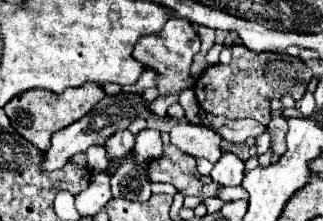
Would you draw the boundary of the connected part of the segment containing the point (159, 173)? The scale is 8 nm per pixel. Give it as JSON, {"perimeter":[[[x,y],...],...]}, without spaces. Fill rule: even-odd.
{"perimeter":[[[165,145],[159,159],[147,163],[147,179],[151,183],[171,183],[181,195],[195,195],[199,199],[213,197],[219,189],[211,177],[205,177],[195,167],[195,157],[183,155],[177,147]]]}

